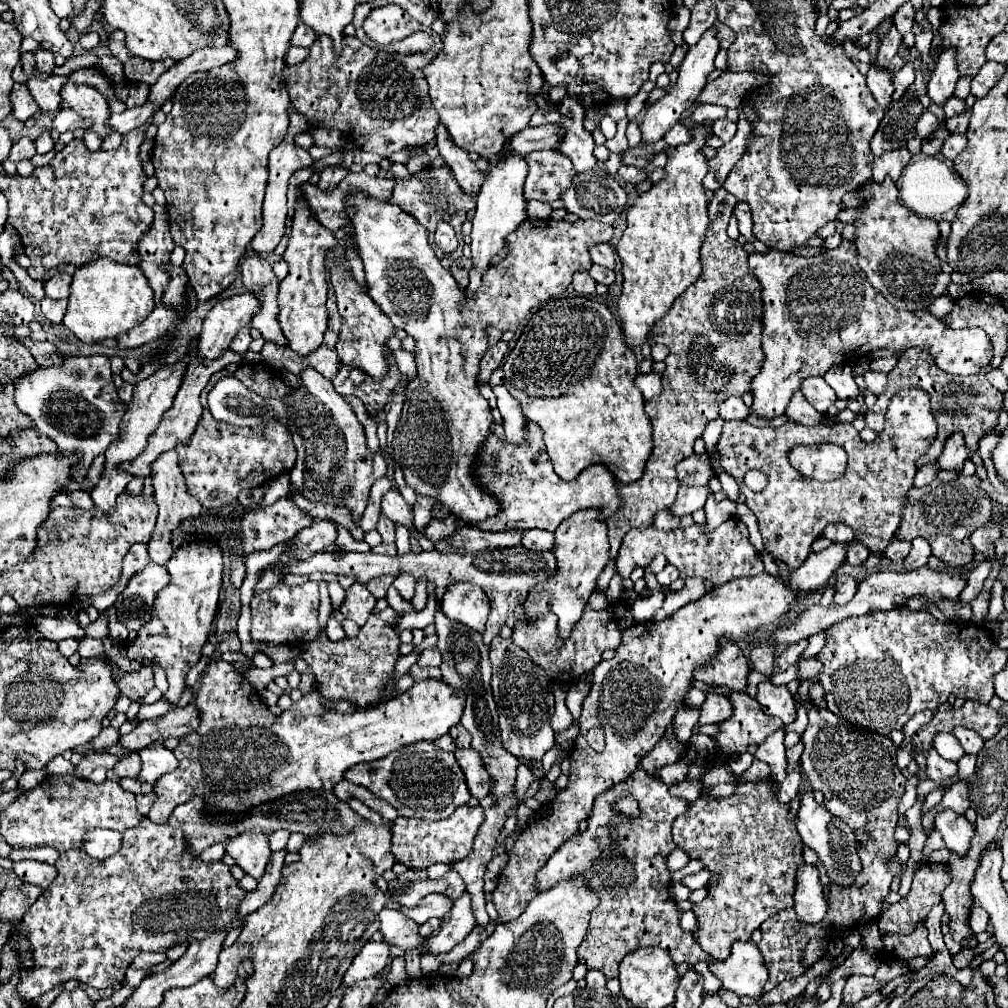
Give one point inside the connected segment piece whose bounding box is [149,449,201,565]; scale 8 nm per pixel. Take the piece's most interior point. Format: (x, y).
(175, 504)

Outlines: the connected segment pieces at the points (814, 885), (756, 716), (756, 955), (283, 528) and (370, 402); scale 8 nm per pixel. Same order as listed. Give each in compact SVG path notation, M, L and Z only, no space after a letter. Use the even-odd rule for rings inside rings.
M801 863L795 869L795 913L799 921L817 923L827 913L827 901L823 897L823 885L819 881L819 869L809 863Z
M731 693L729 701L733 705L731 717L719 723L719 733L711 735L721 757L745 753L751 743L763 743L767 735L783 727L781 719L767 717L761 705L747 693Z
M735 941L731 955L723 961L709 961L709 971L723 981L723 987L737 995L759 997L767 981L767 967L753 941Z
M289 497L277 499L269 507L257 507L245 513L241 521L243 555L249 555L255 549L271 549L273 545L295 537L311 523L313 519Z
M389 355L389 359L391 359L391 371L383 381L373 381L369 375L363 375L363 371L341 365L335 377L335 391L359 397L367 405L367 411L375 415L377 409L385 407L385 403L389 401L389 393L399 383L399 371L393 361L393 355Z

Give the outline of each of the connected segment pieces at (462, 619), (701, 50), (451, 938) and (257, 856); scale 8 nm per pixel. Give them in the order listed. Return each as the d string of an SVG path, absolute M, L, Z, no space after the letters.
M453 583L447 585L447 591L441 599L441 611L449 619L483 633L489 615L489 599L481 587Z
M715 29L705 31L705 33L701 35L701 39L699 39L693 47L689 47L687 57L683 59L681 67L677 69L677 83L675 83L675 87L671 87L659 101L655 101L653 105L649 105L649 109L647 109L647 113L645 113L645 119L643 119L643 123L639 125L639 131L641 131L641 145L651 145L651 143L659 141L659 139L681 119L681 113L683 113L685 109L689 109L689 107L695 103L697 95L701 93L701 89L703 89L705 83L707 83L707 75L715 69L713 61L715 61L717 51L719 51L719 41L715 39Z
M463 893L455 901L451 915L443 917L441 927L425 943L425 953L441 955L451 951L459 941L463 941L471 933L473 925L475 925L475 917L471 913L471 901L469 901L469 895Z
M255 827L253 831L241 833L237 837L231 837L225 849L247 875L255 879L263 877L265 867L271 859L271 849L269 849L267 835L259 827Z

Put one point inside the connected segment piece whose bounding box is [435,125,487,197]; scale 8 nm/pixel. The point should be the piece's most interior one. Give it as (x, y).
(468, 176)

